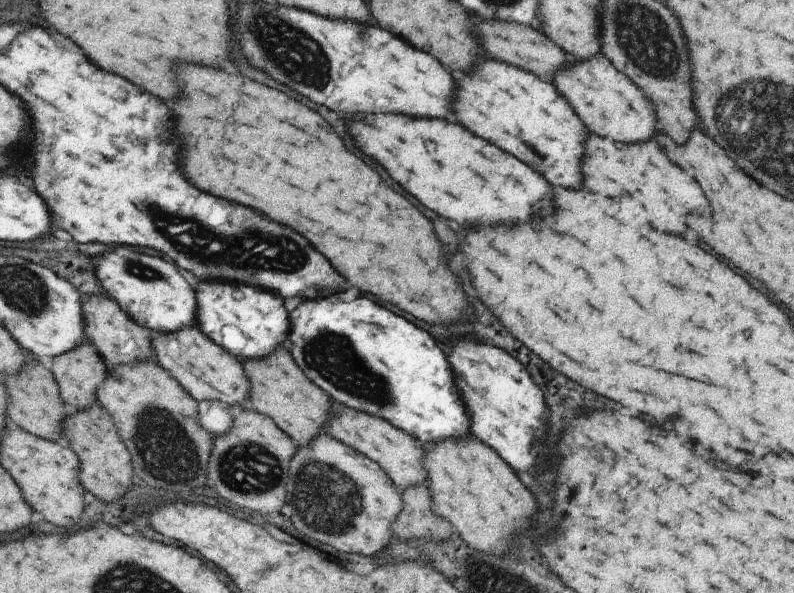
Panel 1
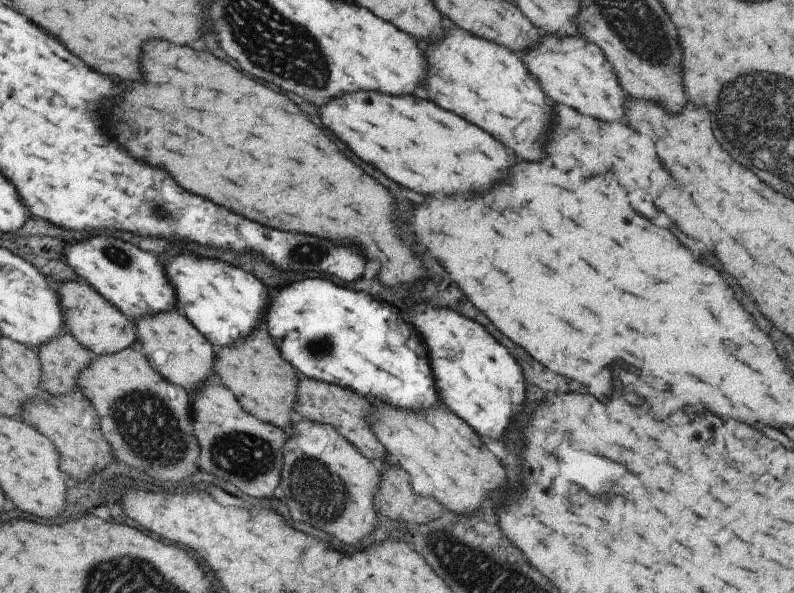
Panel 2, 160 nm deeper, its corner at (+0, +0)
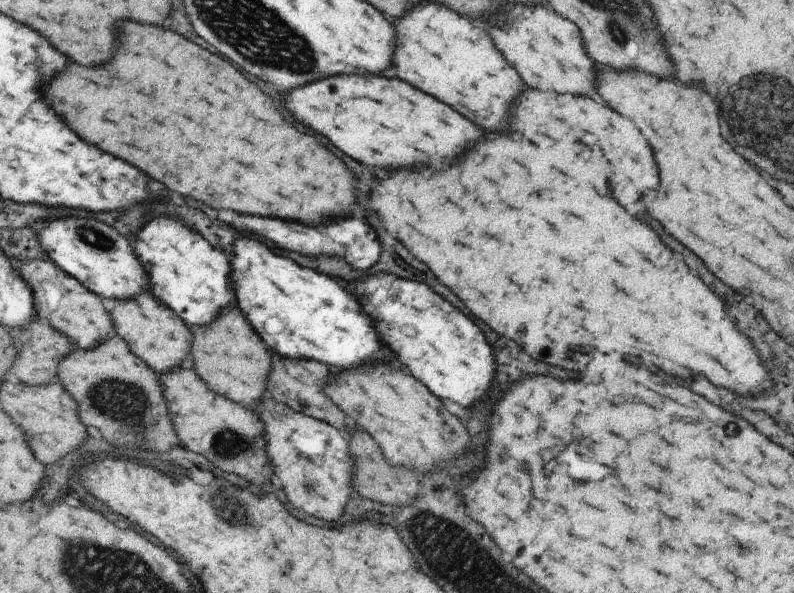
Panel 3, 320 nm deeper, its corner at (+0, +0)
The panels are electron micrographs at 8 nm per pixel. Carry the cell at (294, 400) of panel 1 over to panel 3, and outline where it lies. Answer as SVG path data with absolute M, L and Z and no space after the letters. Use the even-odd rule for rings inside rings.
M231 306L215 318L215 322L208 322L201 328L187 326L191 330L192 339L187 354L188 367L218 395L223 395L245 408L256 410L256 406L265 397L264 386L270 369L270 354L267 346L261 344L259 336L249 328L247 320L241 312Z

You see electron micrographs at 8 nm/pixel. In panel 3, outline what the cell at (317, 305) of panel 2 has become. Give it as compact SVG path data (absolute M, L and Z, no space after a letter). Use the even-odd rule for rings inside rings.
M237 238L231 244L229 262L239 310L245 310L243 314L251 328L277 356L317 360L335 370L383 358L373 322L359 310L357 300L329 276L301 268L289 258L273 254L253 238Z

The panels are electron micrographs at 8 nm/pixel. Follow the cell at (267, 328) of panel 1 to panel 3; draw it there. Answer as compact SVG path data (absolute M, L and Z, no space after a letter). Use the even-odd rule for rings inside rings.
M157 216L145 222L139 230L132 235L131 246L133 254L142 264L142 269L148 280L149 292L161 304L168 306L186 326L203 326L215 318L215 312L225 308L233 302L233 292L229 286L229 262L223 252L211 248L197 232L187 228L179 218L173 216Z

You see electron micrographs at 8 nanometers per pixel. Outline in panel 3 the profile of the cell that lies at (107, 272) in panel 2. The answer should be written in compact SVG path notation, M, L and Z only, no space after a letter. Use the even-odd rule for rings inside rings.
M83 216L46 219L37 237L49 261L97 296L130 299L148 288L146 274L133 254L131 241L103 222Z

